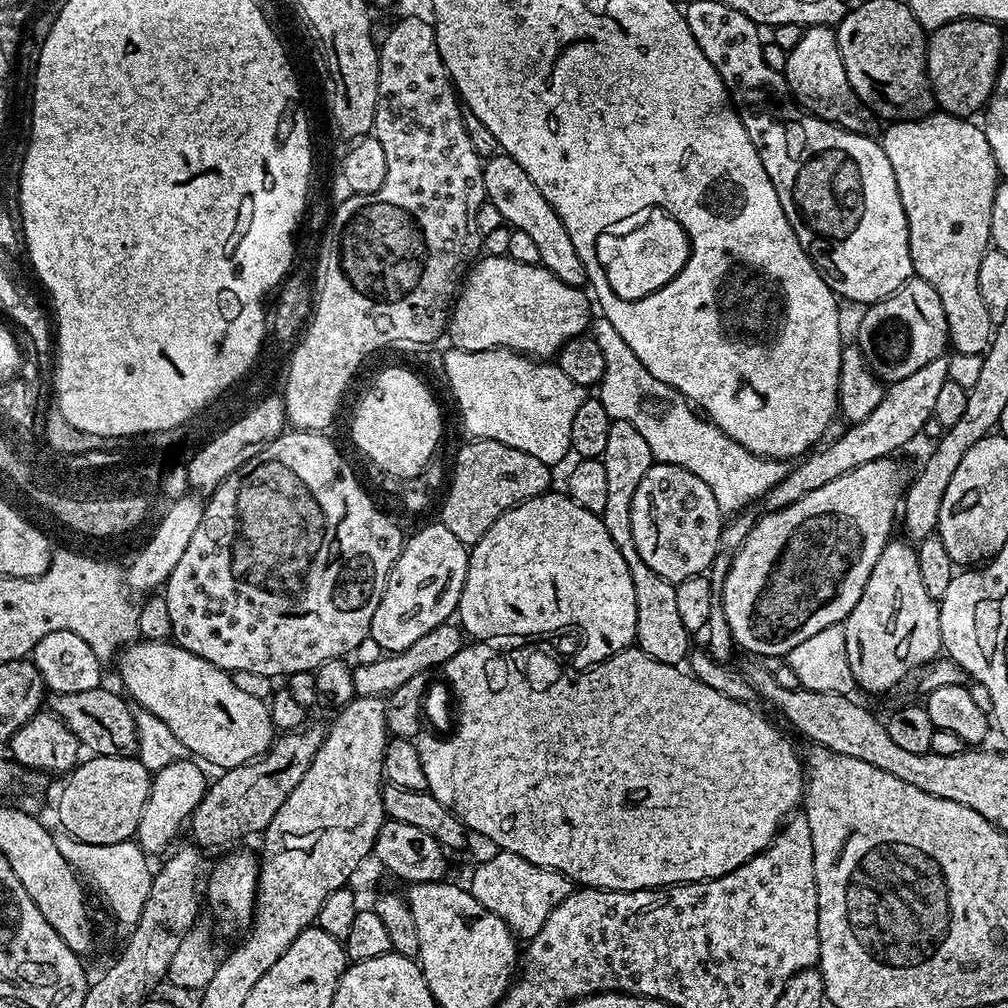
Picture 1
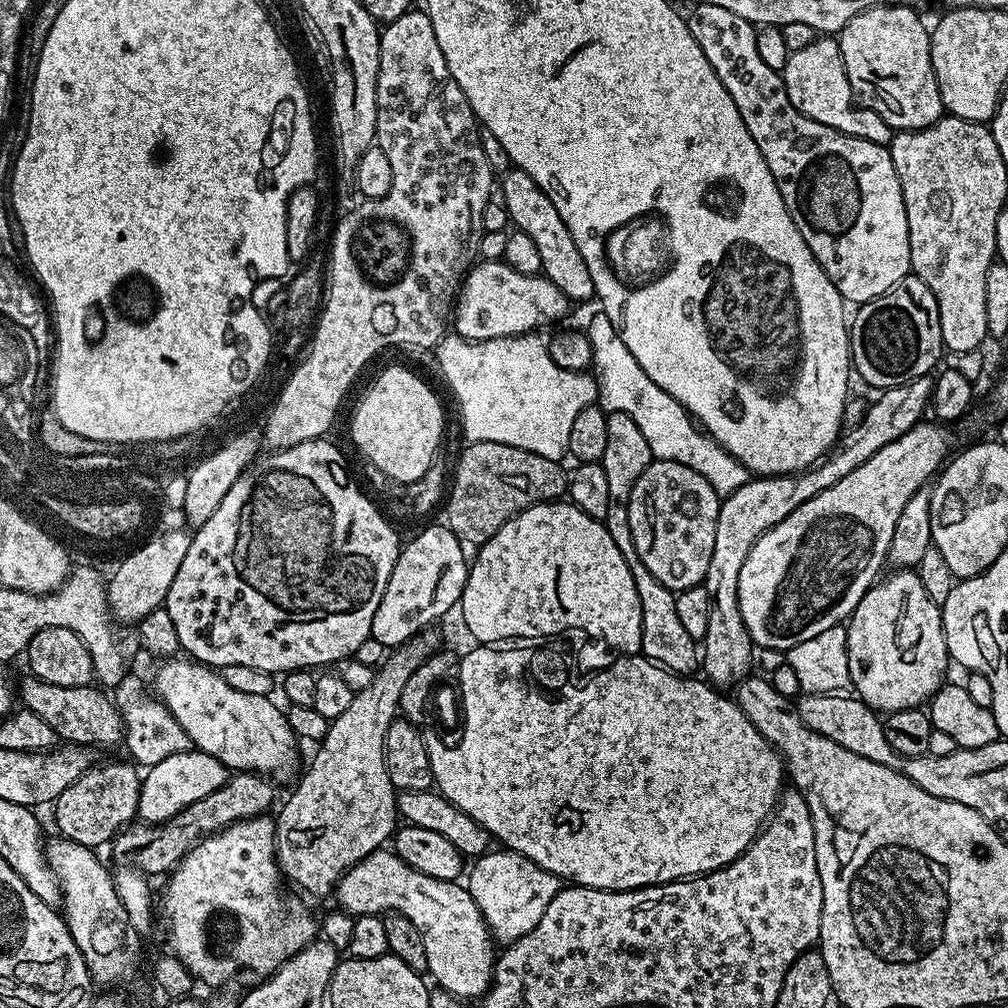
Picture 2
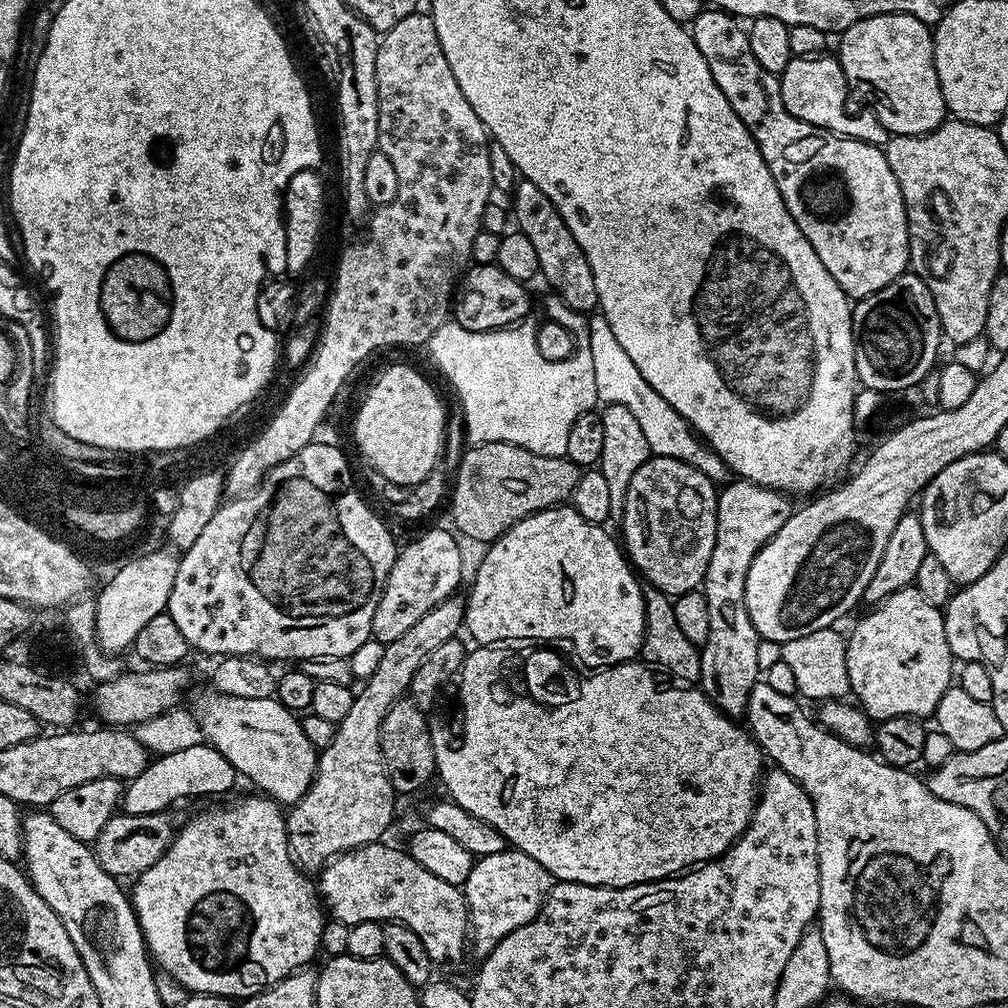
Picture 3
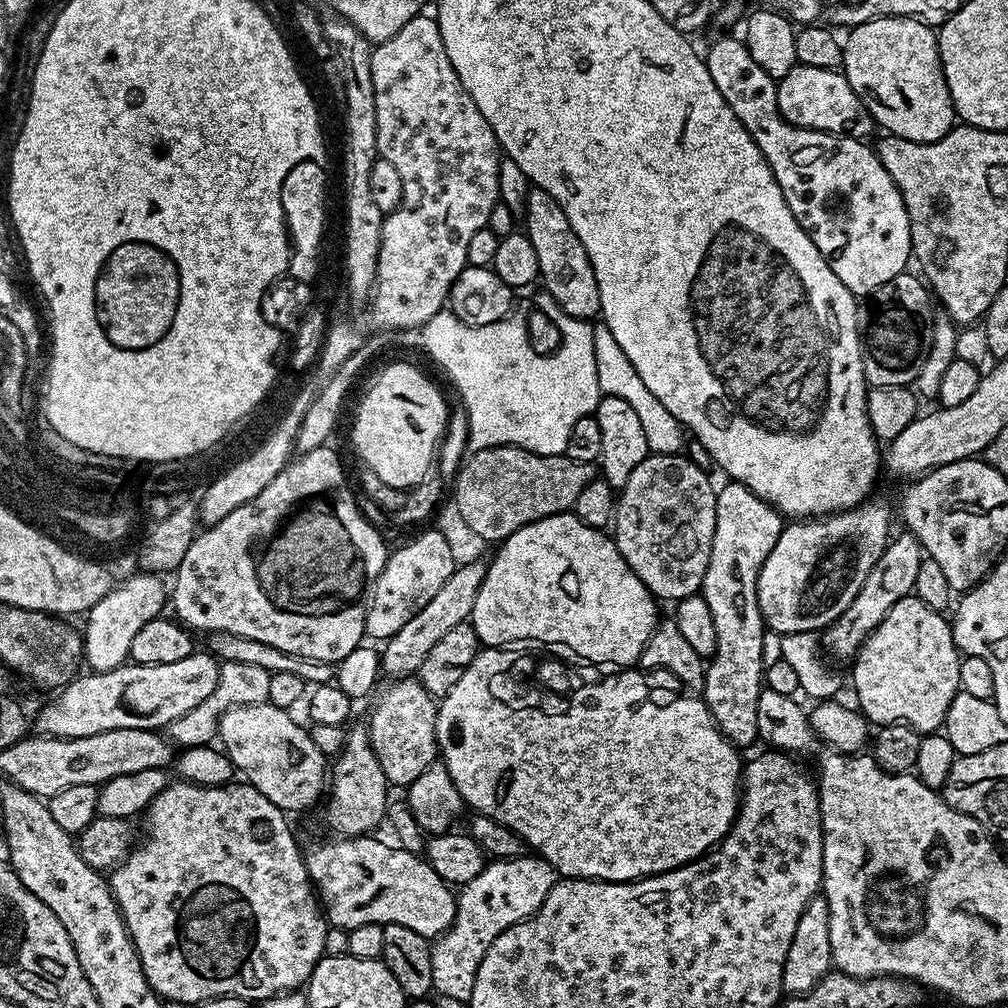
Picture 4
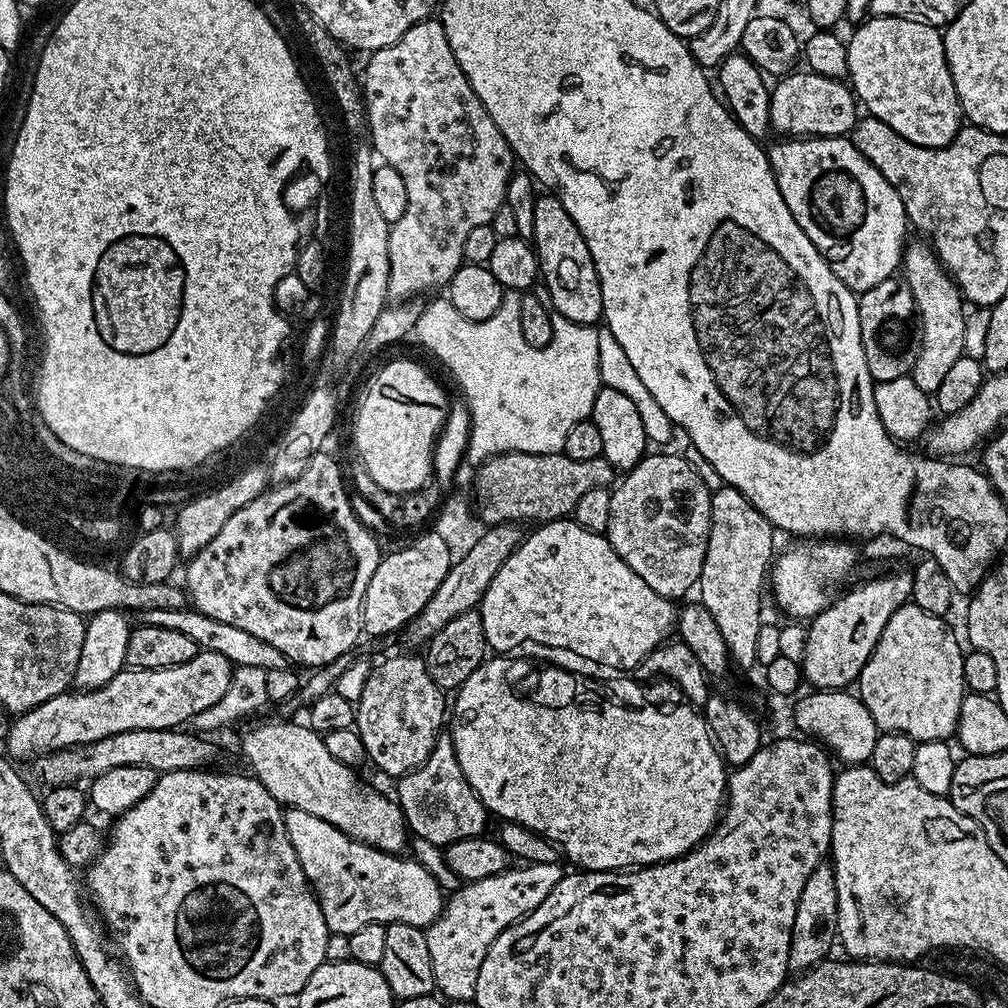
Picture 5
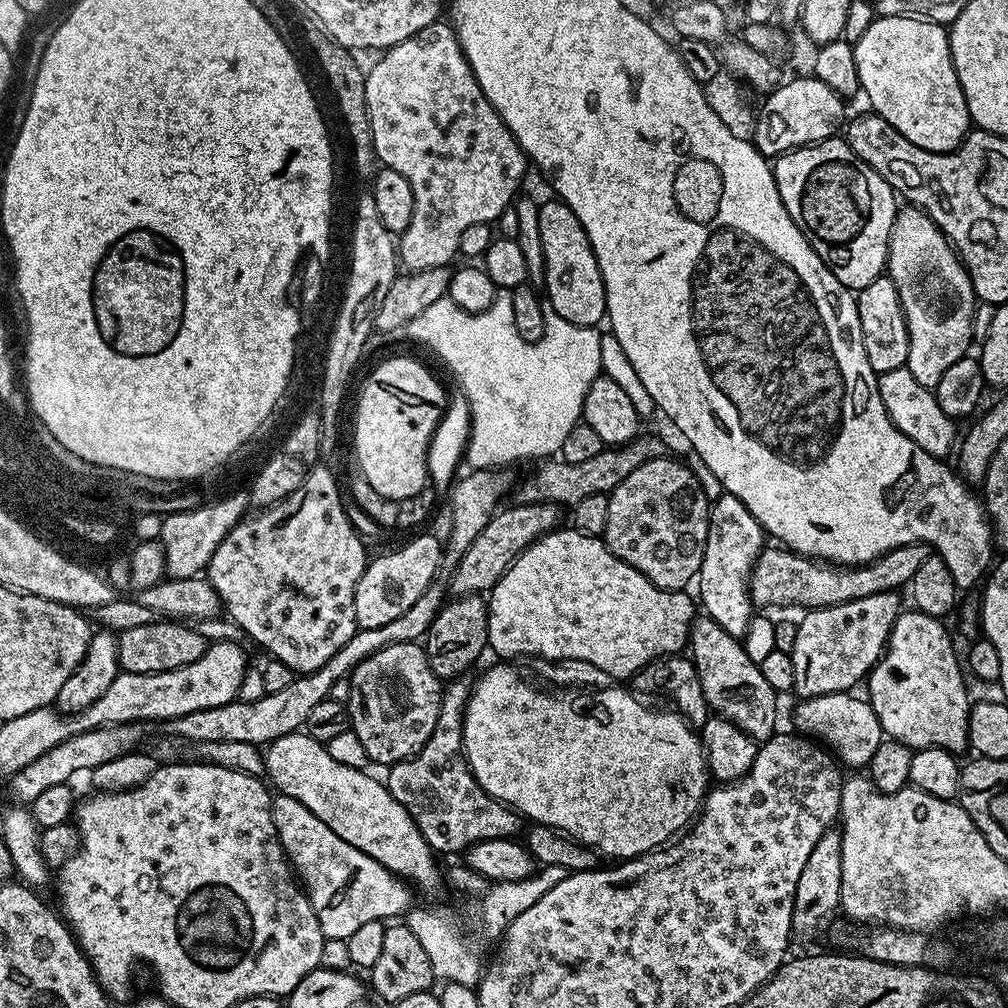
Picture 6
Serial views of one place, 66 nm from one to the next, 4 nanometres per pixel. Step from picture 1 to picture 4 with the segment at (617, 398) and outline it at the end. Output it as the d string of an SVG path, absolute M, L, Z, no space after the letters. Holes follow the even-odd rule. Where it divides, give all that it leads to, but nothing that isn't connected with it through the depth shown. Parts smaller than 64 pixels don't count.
M593 323L592 333L594 334L594 358L598 362L598 386L601 393L614 398L622 398L622 402L628 403L636 411L642 422L642 431L646 434L649 453L661 456L679 453L683 449L680 447L684 444L686 432L678 422L678 418L674 418L674 414L670 414L670 410L666 410L666 406L662 406L662 402L658 402L658 398L654 398L654 394L650 394L646 382L642 382L642 378L638 378L638 370L634 370L630 358L626 358L626 354L622 350L622 346L618 346L614 334L610 334L608 324Z

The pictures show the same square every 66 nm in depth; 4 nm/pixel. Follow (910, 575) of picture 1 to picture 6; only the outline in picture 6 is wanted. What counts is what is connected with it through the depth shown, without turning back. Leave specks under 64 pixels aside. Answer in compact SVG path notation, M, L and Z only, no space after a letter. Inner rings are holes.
M915 610L901 611L888 635L884 655L876 661L866 677L866 699L887 739L902 742L913 750L945 748L948 752L960 754L960 751L968 748L970 699L968 700L968 688L964 685L966 672L962 667L961 657L960 660L956 657L956 648L952 645L947 630L940 624L943 623L935 616L927 616Z

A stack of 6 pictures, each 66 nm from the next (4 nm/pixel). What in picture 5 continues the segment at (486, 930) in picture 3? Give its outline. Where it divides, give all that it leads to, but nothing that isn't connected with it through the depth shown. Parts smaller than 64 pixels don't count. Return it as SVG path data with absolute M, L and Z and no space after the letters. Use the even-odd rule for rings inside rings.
M559 863L510 866L505 872L494 874L490 878L465 883L447 897L440 916L426 929L426 946L430 950L430 962L434 962L436 992L445 1001L475 1000L478 970L482 970L482 958L486 958L494 938L498 938L498 934L502 934L502 930L506 930L511 924L518 923L523 916L542 906L546 894L550 894L550 890L554 890L554 886L558 886L558 882L566 875L565 869L560 867Z

